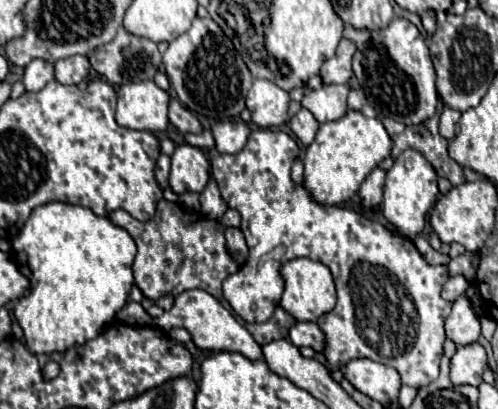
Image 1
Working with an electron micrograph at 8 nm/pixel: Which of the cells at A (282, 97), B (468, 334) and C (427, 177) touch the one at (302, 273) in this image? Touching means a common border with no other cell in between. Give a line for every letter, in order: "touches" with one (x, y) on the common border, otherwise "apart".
A: apart
B: apart
C: apart

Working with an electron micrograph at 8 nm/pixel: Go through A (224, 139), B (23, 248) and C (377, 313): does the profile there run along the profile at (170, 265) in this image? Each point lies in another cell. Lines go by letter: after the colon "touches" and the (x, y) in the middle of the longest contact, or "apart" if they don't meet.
A: apart
B: touches (134, 243)
C: touches (224, 280)

